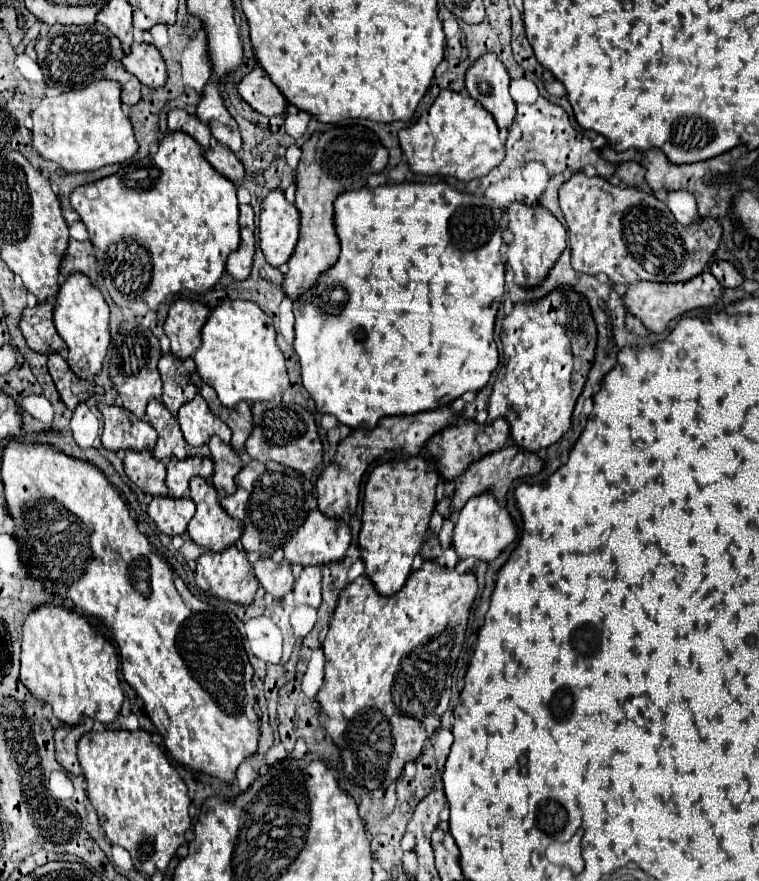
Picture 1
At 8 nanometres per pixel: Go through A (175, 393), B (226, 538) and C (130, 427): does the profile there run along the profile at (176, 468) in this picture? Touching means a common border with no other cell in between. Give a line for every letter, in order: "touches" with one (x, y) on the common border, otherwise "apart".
A: apart
B: touches (195, 476)
C: apart

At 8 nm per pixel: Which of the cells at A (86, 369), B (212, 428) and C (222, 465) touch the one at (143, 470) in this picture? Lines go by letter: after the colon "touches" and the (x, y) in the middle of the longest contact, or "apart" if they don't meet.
A: apart
B: apart
C: apart

